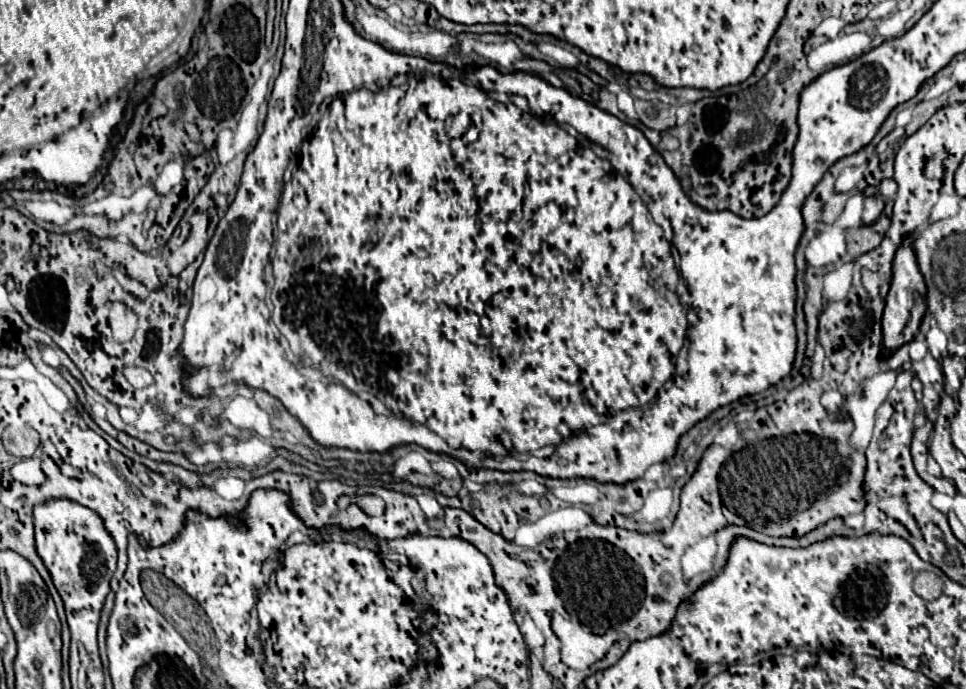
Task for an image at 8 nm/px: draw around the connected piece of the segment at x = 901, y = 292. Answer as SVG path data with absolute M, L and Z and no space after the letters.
M905 238L903 246L897 250L895 260L893 260L893 280L891 280L891 288L889 288L889 294L885 298L885 310L883 310L883 316L881 316L881 336L883 336L881 358L891 356L903 344L911 342L915 338L915 334L919 332L921 318L927 312L927 306L925 306L927 288L925 288L923 274L919 272L911 244L913 244L913 238Z

